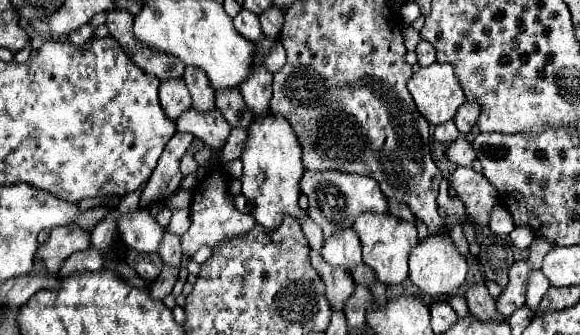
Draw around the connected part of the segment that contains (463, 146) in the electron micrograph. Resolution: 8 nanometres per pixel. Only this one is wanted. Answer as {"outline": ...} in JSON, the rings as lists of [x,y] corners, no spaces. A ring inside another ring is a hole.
{"outline":[[[462,134],[456,142],[452,142],[448,146],[448,158],[458,164],[458,166],[472,166],[476,160],[476,152],[474,148],[466,142],[466,136]]]}

